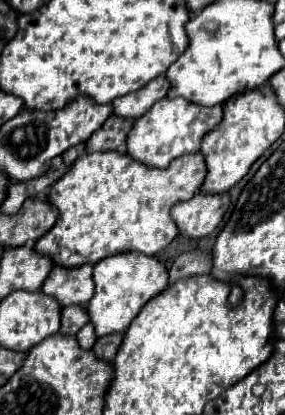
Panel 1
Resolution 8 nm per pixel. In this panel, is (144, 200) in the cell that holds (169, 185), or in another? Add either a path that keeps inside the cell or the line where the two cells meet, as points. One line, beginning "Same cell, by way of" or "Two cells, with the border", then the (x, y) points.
Same cell, by way of (153, 195)

